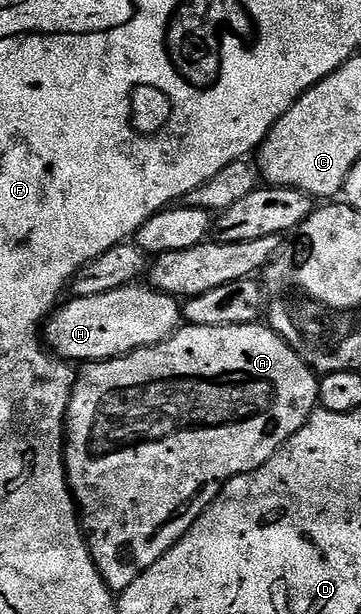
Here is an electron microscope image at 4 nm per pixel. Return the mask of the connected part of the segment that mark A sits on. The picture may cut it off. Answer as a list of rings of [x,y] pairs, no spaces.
[[[265,322],[248,325],[224,325],[223,327],[179,326],[178,330],[163,343],[151,347],[141,347],[127,355],[115,359],[104,359],[100,363],[85,364],[77,372],[74,380],[74,392],[66,414],[66,479],[70,483],[70,492],[78,504],[78,513],[82,521],[82,530],[86,532],[86,544],[90,547],[100,569],[100,577],[111,591],[121,593],[140,577],[184,537],[184,533],[204,513],[204,509],[224,489],[232,477],[252,473],[267,463],[278,450],[290,440],[308,421],[308,417],[319,406],[319,376],[309,367]]]

